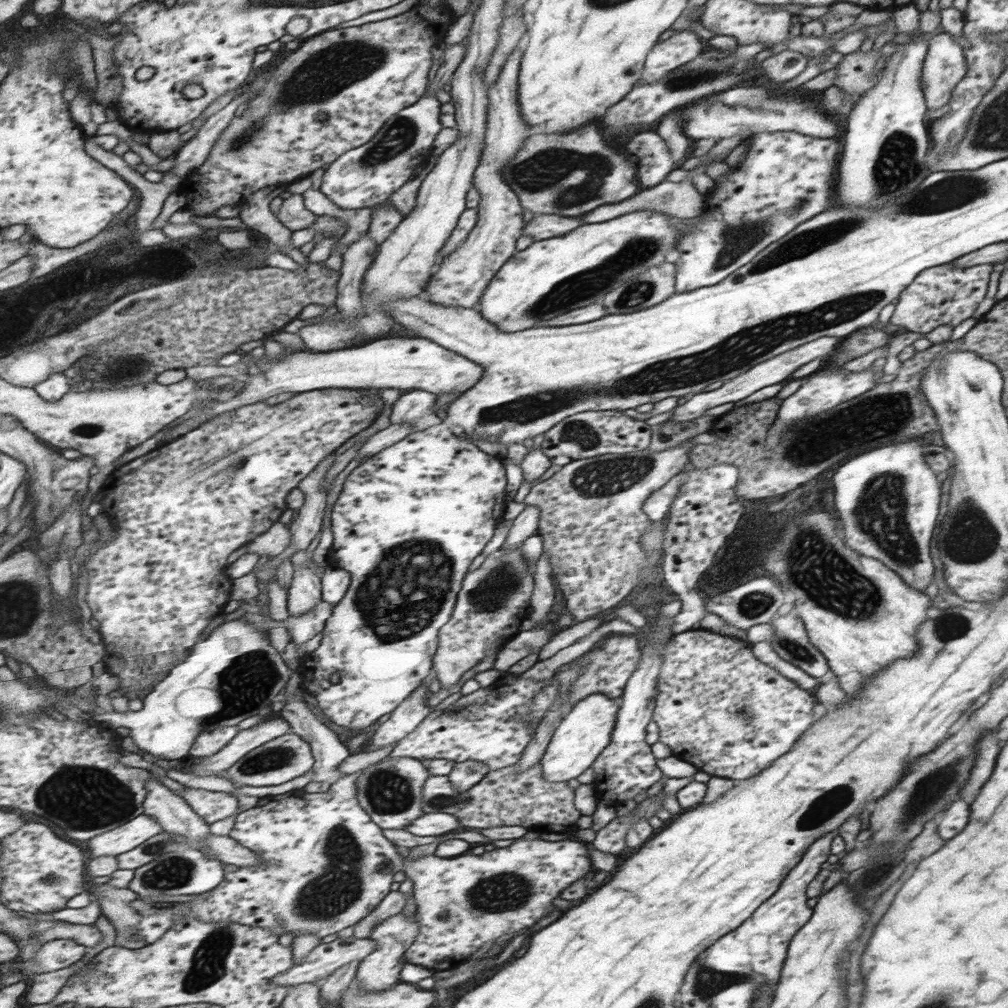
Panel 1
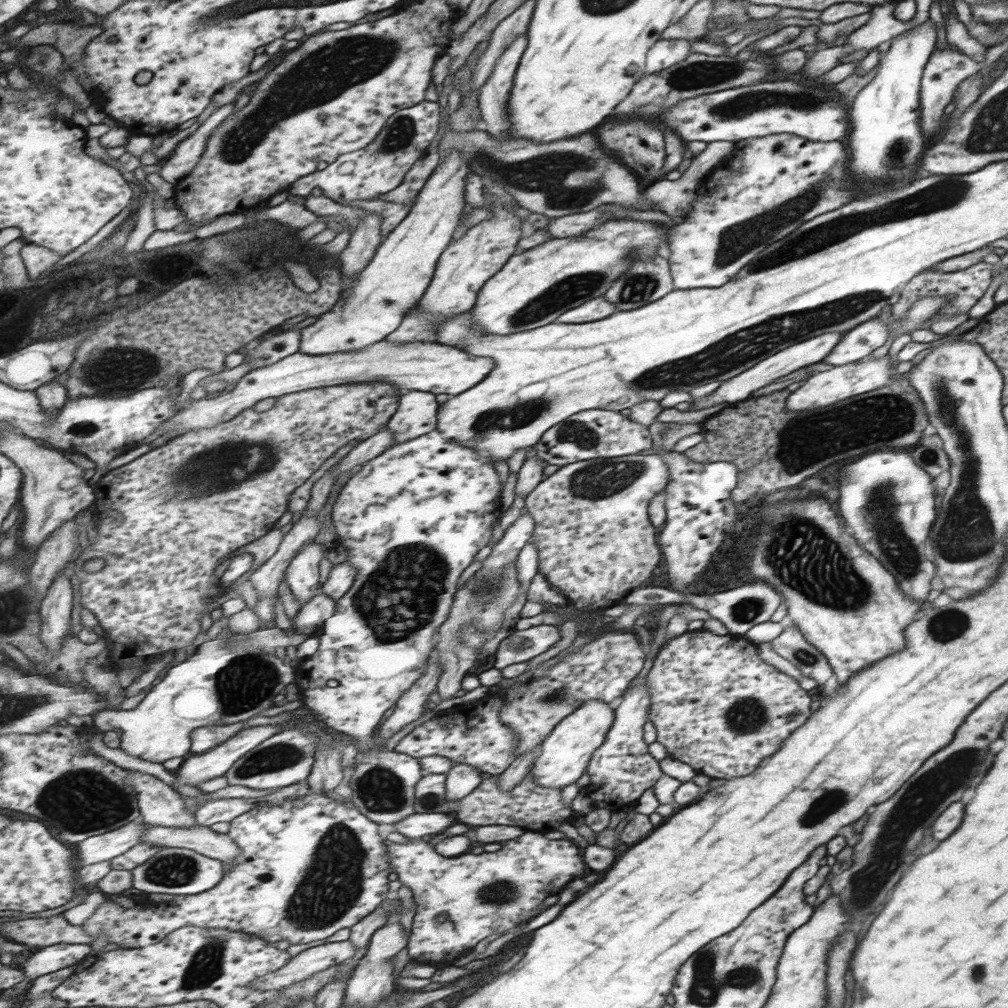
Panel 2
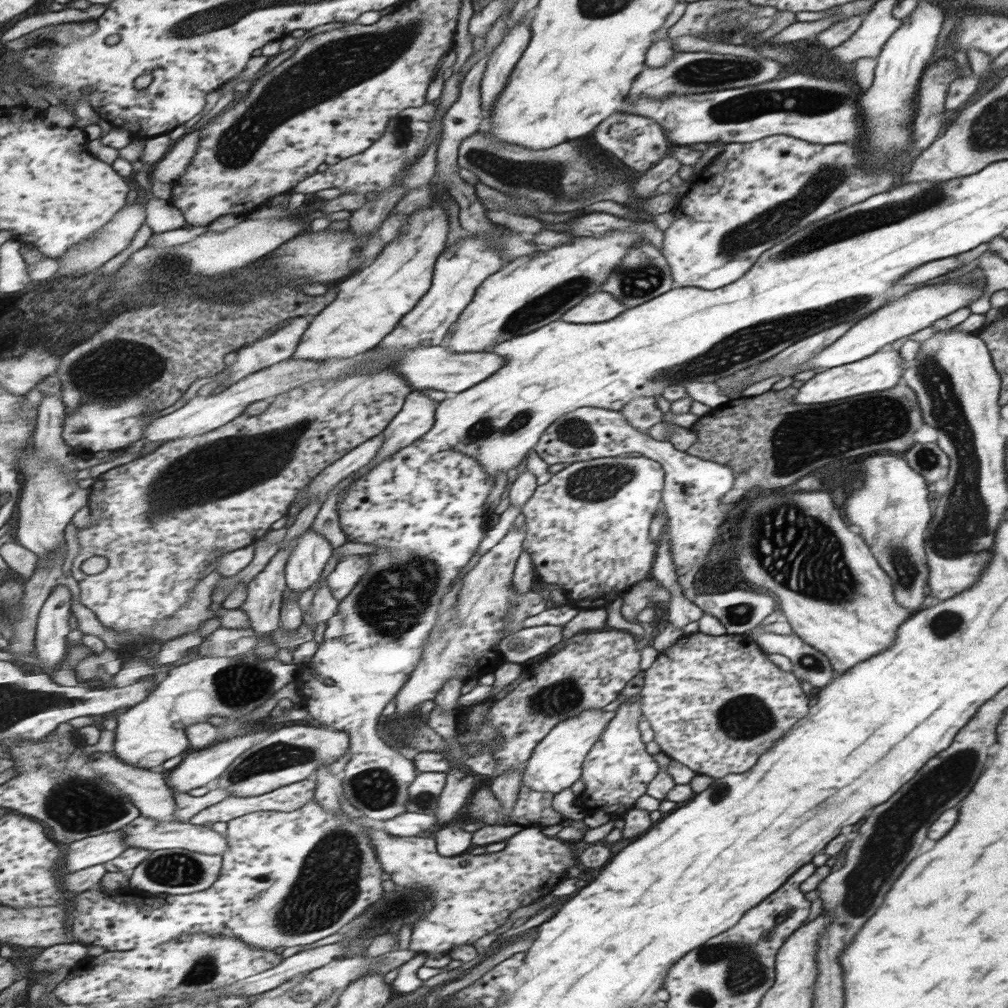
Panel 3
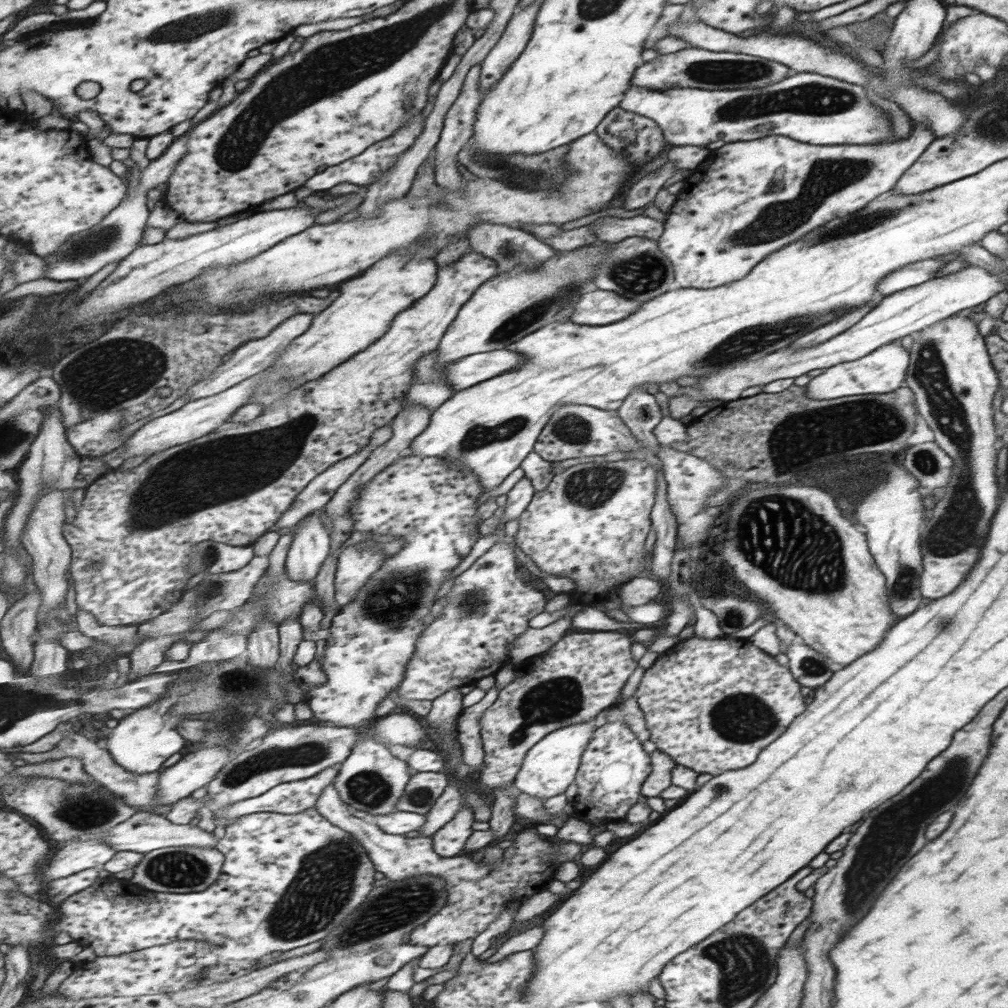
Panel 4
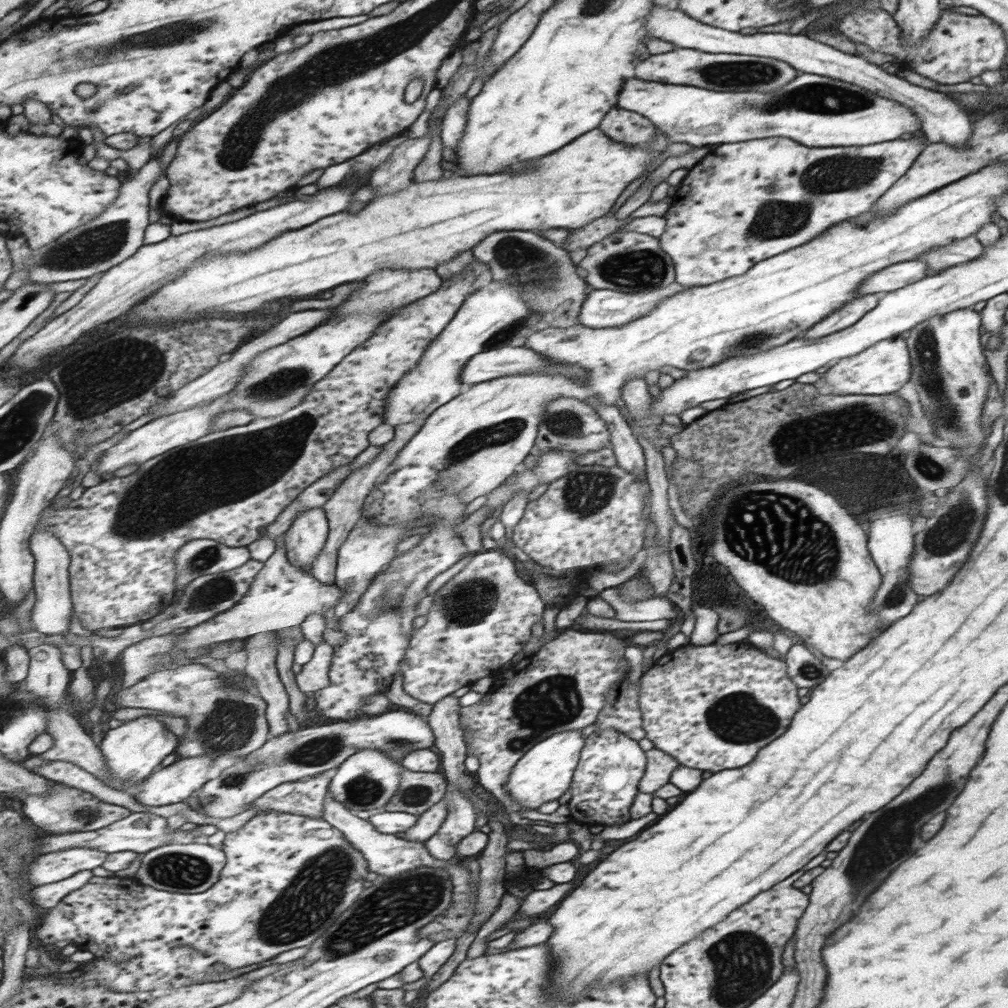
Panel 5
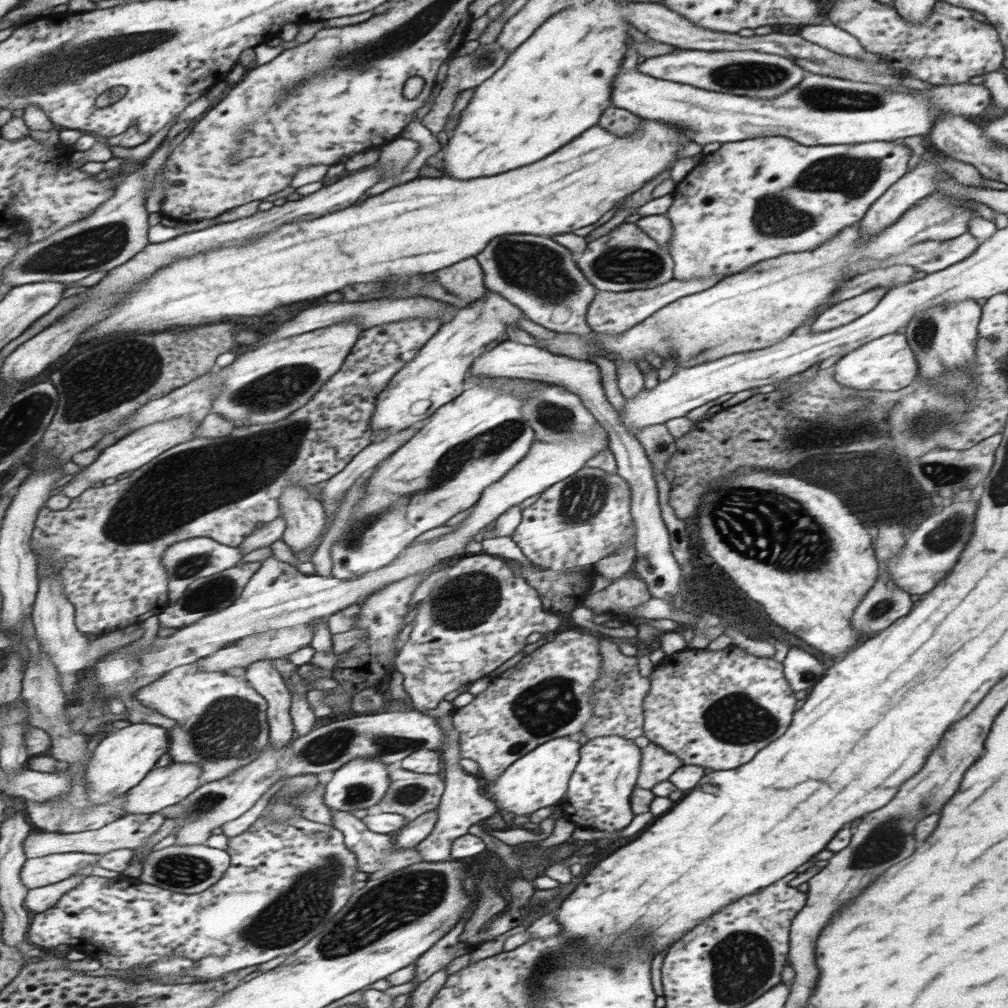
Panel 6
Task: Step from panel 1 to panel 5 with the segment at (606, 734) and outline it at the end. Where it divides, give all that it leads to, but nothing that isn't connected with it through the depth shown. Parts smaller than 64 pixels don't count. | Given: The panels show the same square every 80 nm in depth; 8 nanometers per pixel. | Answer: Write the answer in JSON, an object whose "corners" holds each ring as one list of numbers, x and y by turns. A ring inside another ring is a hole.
{"corners":[[581,729,558,732,537,742,516,762,504,784,510,799,524,810,537,809,543,802,557,800,569,788,569,784,572,784,571,774,574,774,573,770,578,766,579,750,584,745,585,738,581,735]]}

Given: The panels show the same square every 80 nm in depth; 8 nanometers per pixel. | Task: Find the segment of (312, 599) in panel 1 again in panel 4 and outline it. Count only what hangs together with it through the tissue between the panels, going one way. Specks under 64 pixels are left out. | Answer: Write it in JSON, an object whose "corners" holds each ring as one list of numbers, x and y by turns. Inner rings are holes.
{"corners":[[320,511,306,517,296,527,296,535,288,548,286,567,295,582,314,581,323,563,330,557,332,536,319,519]]}

